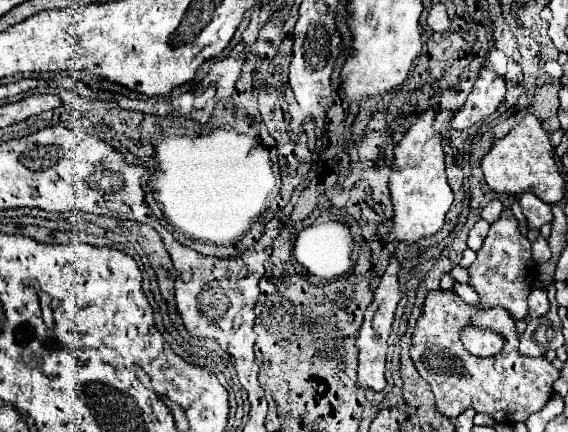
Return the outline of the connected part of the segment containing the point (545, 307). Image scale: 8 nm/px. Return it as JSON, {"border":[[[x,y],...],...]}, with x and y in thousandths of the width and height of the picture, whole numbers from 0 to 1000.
{"border":[[[937,667],[933,685],[930,685],[930,708],[933,708],[933,731],[937,736],[951,736],[968,718],[968,694],[961,685],[961,671],[954,667]]]}

